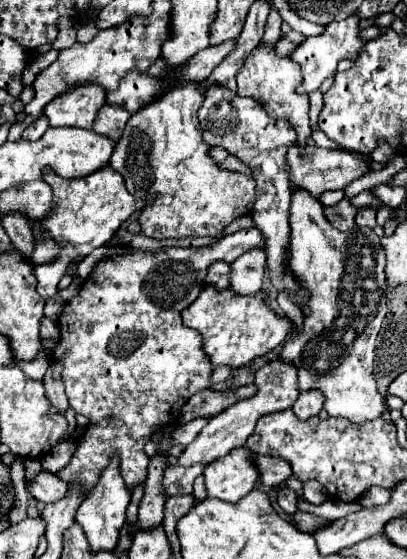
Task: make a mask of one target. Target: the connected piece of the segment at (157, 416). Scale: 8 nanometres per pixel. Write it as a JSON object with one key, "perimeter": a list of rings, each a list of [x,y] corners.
{"perimeter":[[[255,226],[238,230],[212,246],[200,248],[190,246],[144,250],[124,246],[120,254],[102,258],[84,280],[78,296],[64,304],[64,310],[58,318],[60,340],[50,352],[50,358],[62,364],[62,382],[66,386],[70,406],[90,422],[78,440],[72,460],[60,472],[56,472],[56,476],[68,484],[78,484],[82,500],[90,496],[114,454],[120,458],[120,474],[130,492],[134,486],[146,482],[150,458],[144,454],[144,446],[152,440],[154,432],[174,426],[186,400],[208,388],[212,380],[214,366],[204,352],[204,340],[198,330],[184,326],[182,310],[186,310],[202,292],[210,264],[216,260],[234,262],[240,254],[252,248],[264,248],[262,233]]]}

